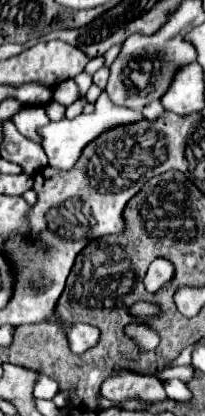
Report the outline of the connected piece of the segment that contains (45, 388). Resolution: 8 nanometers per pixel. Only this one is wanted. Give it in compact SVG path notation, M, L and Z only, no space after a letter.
M39 374L39 380L37 380L35 390L33 390L37 398L51 400L51 398L57 394L57 390L59 390L59 386L57 386L51 378L47 378L47 376L41 376L41 374Z

